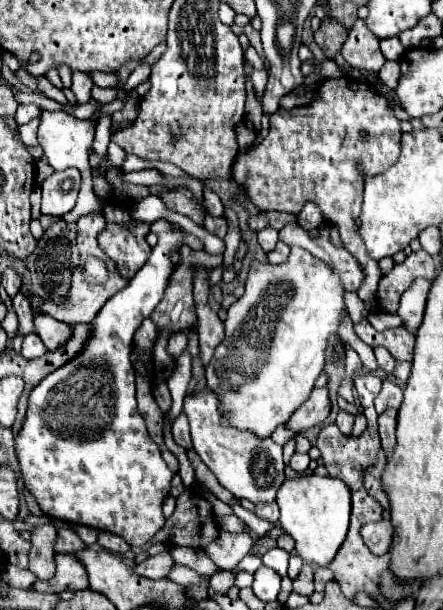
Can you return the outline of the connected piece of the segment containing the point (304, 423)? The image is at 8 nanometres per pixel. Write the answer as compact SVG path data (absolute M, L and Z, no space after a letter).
M313 388L311 396L293 412L285 428L293 430L295 434L305 432L307 428L321 424L329 416L329 412L331 412L331 402L327 388Z

